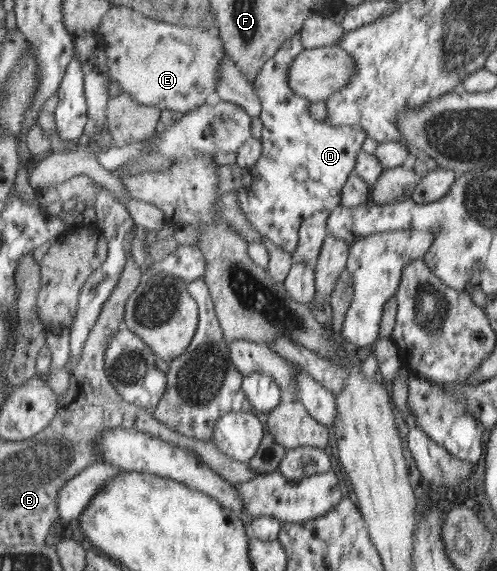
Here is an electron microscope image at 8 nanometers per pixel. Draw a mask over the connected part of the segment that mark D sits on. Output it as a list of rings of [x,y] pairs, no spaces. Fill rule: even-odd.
[[[299,32],[287,41],[281,43],[280,50],[267,60],[258,77],[253,81],[254,90],[261,100],[262,119],[262,152],[260,158],[251,167],[245,167],[242,186],[235,187],[238,195],[239,207],[248,223],[253,225],[263,238],[269,239],[280,249],[292,254],[299,243],[299,229],[305,219],[321,211],[332,212],[339,207],[342,189],[347,178],[354,172],[357,165],[356,157],[362,149],[366,135],[357,126],[340,125],[336,127],[326,122],[314,120],[309,115],[310,101],[297,95],[287,85],[286,66],[289,59],[297,57],[303,50]]]

